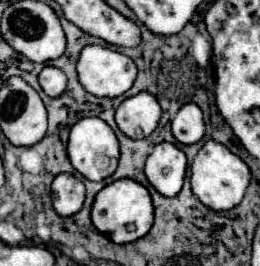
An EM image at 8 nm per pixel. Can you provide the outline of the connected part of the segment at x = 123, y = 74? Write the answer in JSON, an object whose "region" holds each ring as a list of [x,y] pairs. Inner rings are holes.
{"region":[[[94,44],[80,52],[76,72],[86,92],[102,98],[116,98],[134,84],[136,64],[116,50]]]}

